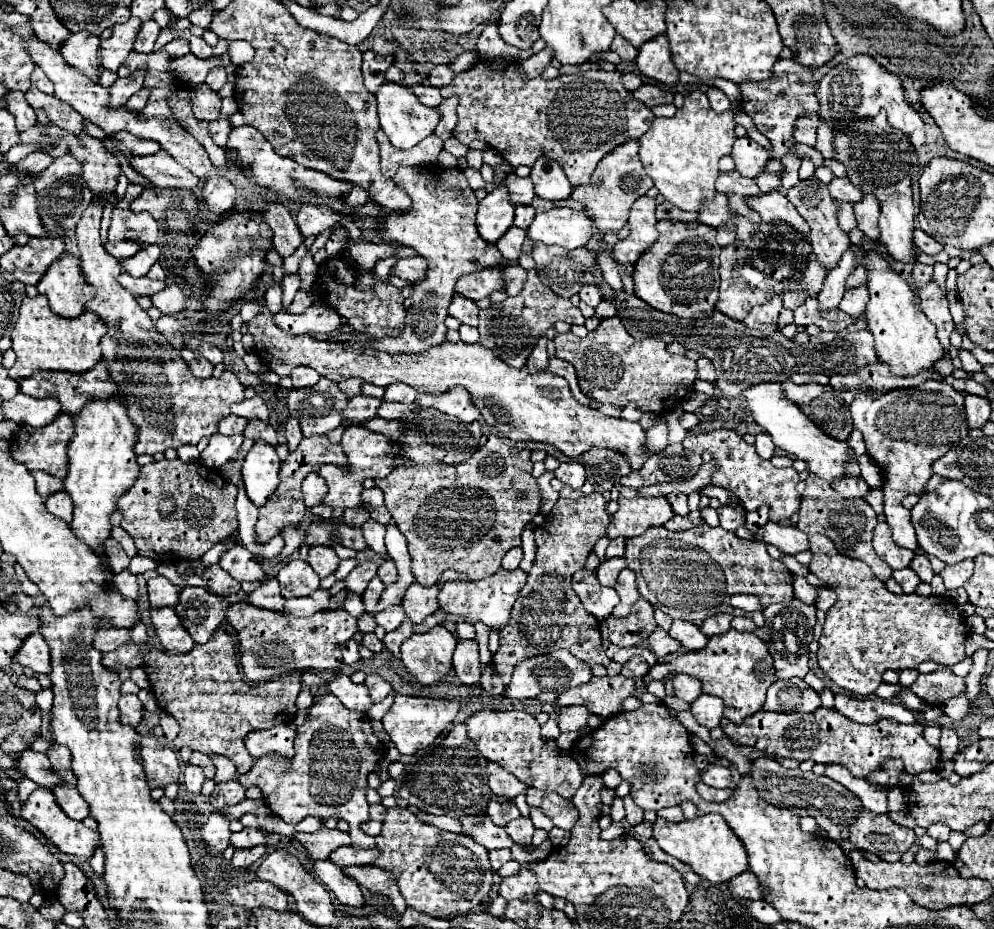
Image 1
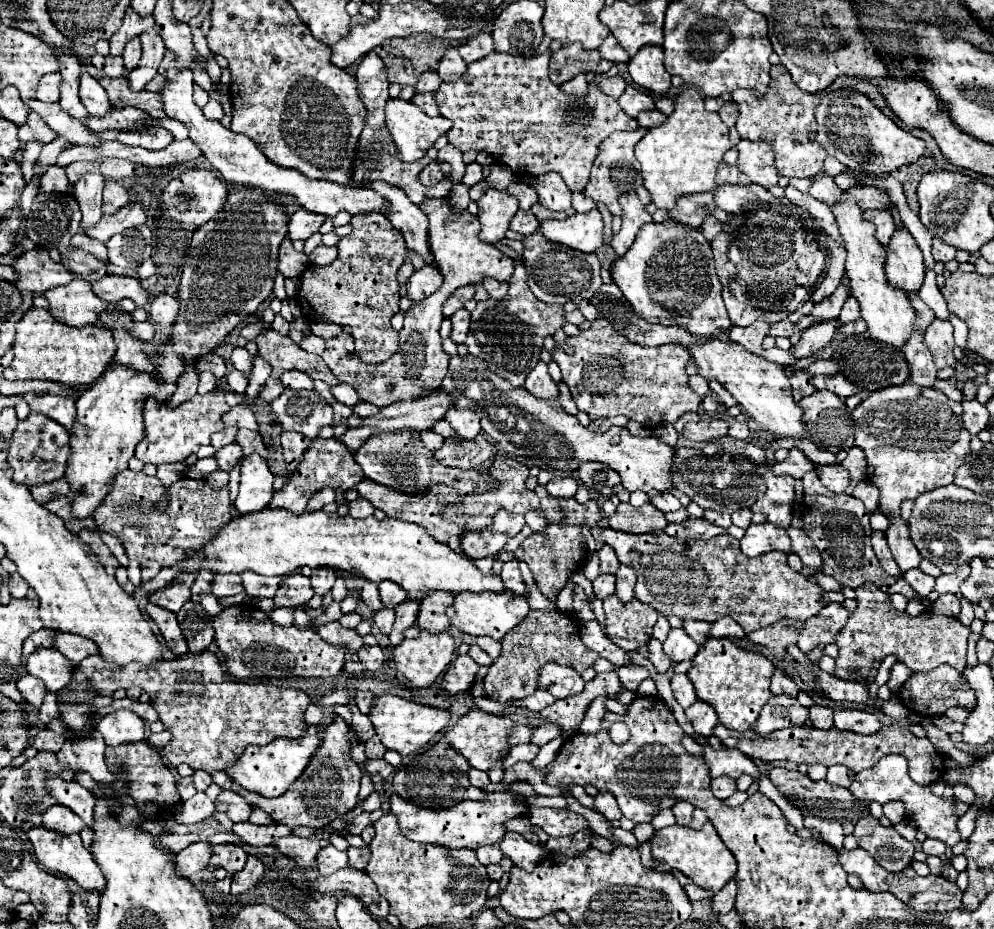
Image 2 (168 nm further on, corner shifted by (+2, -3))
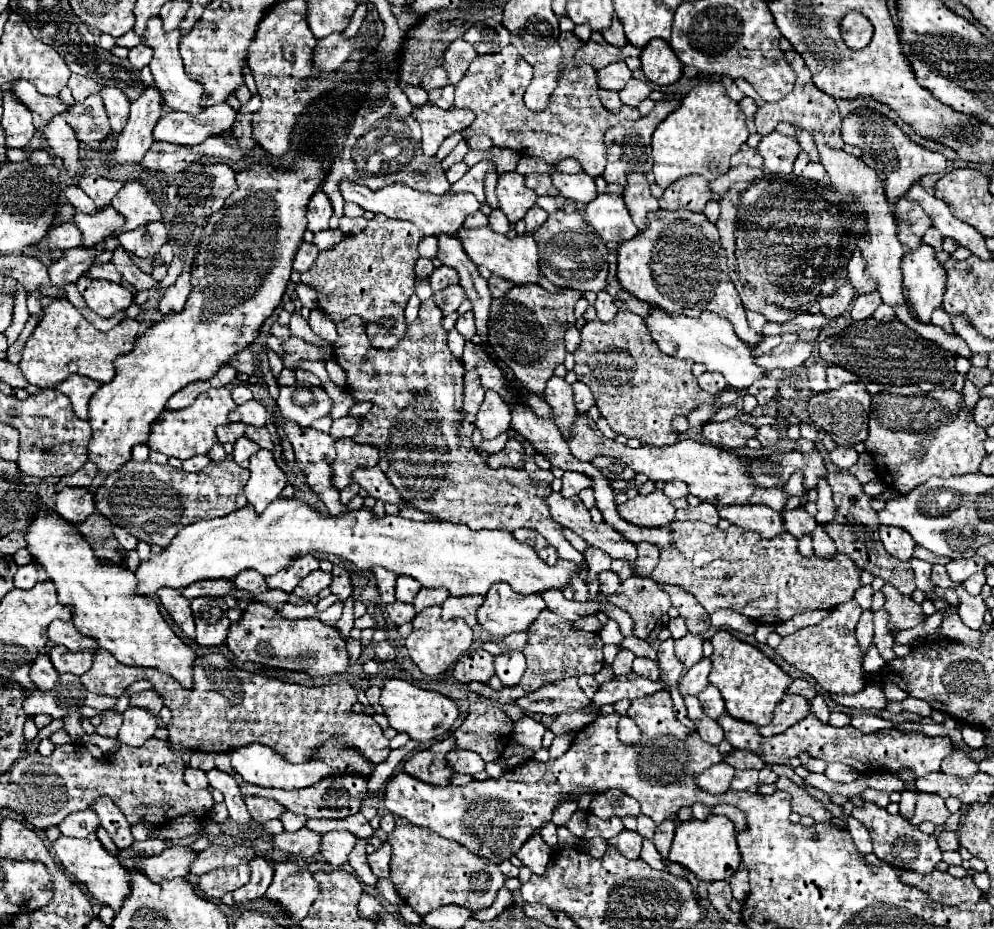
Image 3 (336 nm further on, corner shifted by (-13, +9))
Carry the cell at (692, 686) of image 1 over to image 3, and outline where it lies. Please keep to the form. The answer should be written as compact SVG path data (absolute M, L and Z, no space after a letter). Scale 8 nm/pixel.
M705 657L705 659L701 659L699 663L695 663L695 665L681 677L681 681L679 681L681 693L683 693L683 695L697 695L697 693L701 693L701 691L709 685L709 681L707 681L709 671L711 671L711 659Z

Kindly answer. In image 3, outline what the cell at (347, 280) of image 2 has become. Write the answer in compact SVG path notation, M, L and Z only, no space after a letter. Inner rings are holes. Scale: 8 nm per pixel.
M375 215L367 229L343 237L333 249L321 251L313 267L301 273L301 283L319 293L319 309L333 321L339 323L351 315L367 321L369 339L379 349L391 349L405 333L405 305L413 295L415 287L415 261L419 259L417 243L423 233L407 221L391 219L385 215ZM383 317L395 319L393 327L383 327L379 321Z

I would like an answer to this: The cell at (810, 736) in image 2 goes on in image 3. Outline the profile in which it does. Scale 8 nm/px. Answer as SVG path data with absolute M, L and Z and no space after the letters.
M723 713L717 719L719 727L725 733L725 739L733 745L733 749L739 751L751 751L759 755L765 765L775 765L777 761L787 761L791 757L797 757L799 753L809 753L811 757L823 759L827 763L841 761L849 767L853 767L859 773L873 773L873 771L889 771L899 773L903 769L913 771L915 779L923 777L931 771L939 771L941 761L953 751L949 737L927 737L927 735L915 735L915 733L903 733L899 729L885 729L871 735L847 735L845 729L837 729L831 725L821 723L813 713L809 713L805 719L795 723L795 727L789 727L785 733L773 735L773 737L761 737L757 733L757 727L751 723L743 723L739 719L733 719L731 715Z

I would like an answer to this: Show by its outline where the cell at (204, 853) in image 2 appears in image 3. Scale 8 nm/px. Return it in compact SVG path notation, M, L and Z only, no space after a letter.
M169 847L155 857L137 859L133 865L137 871L143 871L143 875L147 875L153 883L163 883L175 877L185 877L189 873L187 865L195 857L197 853L189 851L187 847Z

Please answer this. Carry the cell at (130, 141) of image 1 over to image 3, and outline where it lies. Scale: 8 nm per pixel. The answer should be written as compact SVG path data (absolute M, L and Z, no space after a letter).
M227 103L207 107L199 115L183 115L183 113L167 111L157 121L153 135L155 135L155 141L193 147L203 143L207 137L217 135L227 127L231 127L235 121L235 115L237 113Z

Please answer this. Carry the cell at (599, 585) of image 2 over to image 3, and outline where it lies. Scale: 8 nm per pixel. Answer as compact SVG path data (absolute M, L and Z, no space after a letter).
M601 571L599 573L599 587L601 587L601 593L605 597L613 595L617 589L619 589L619 577L613 573L613 571Z

